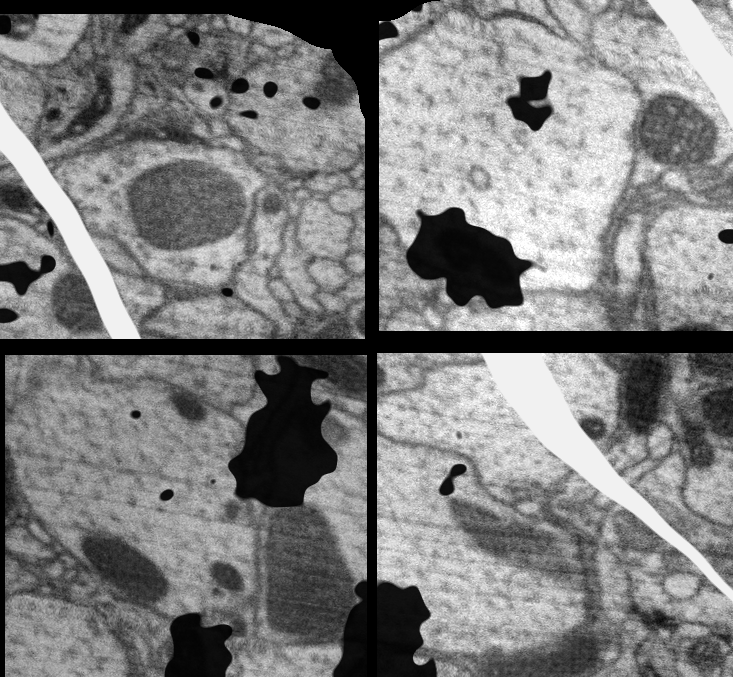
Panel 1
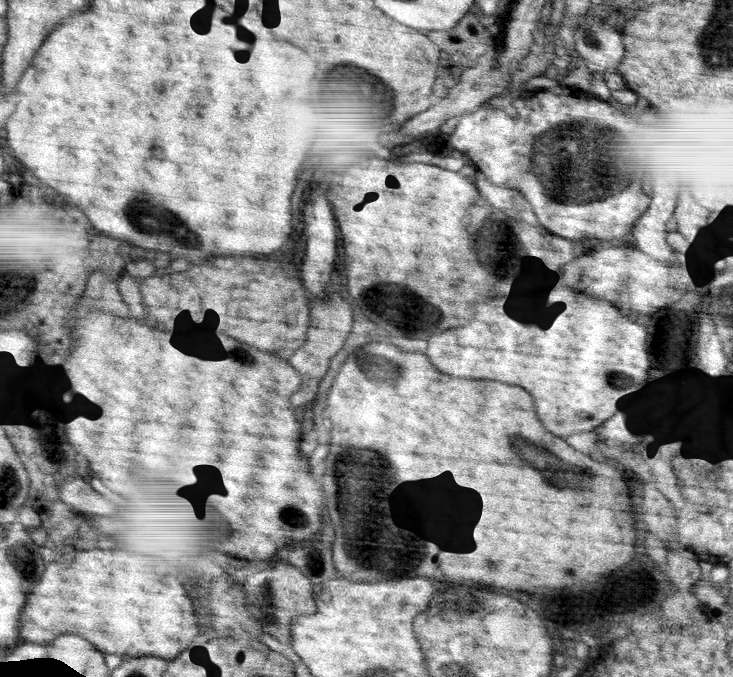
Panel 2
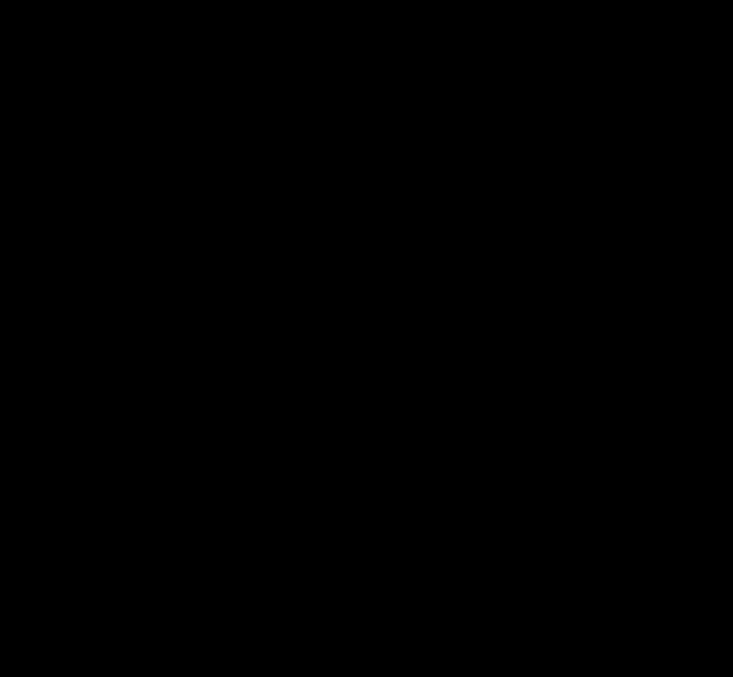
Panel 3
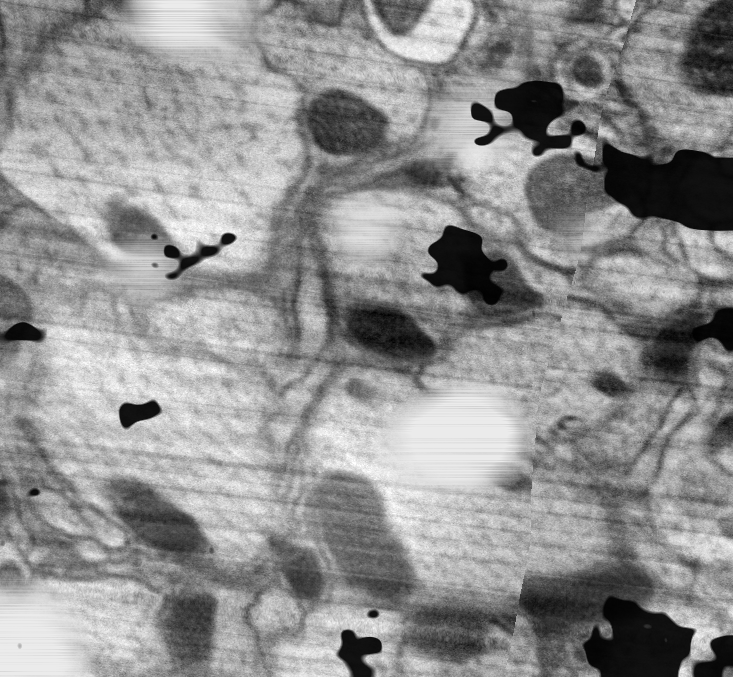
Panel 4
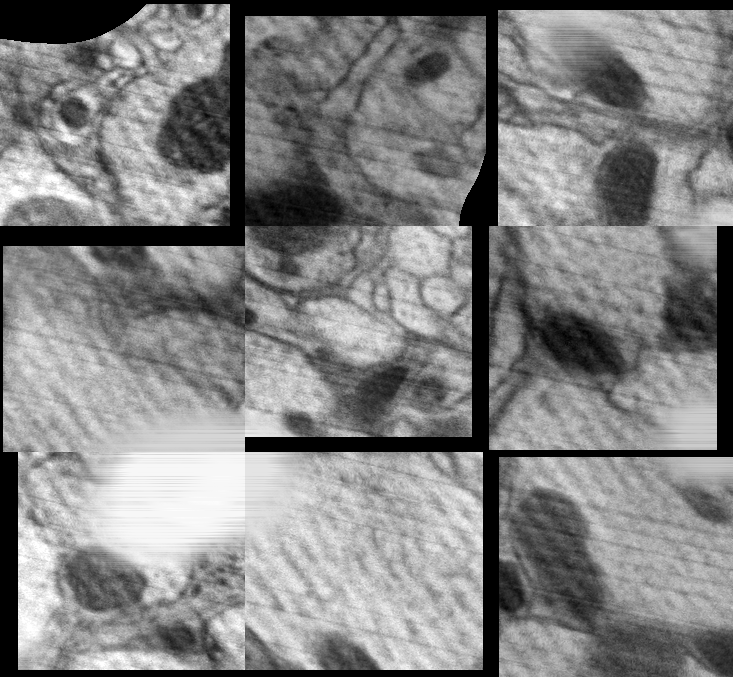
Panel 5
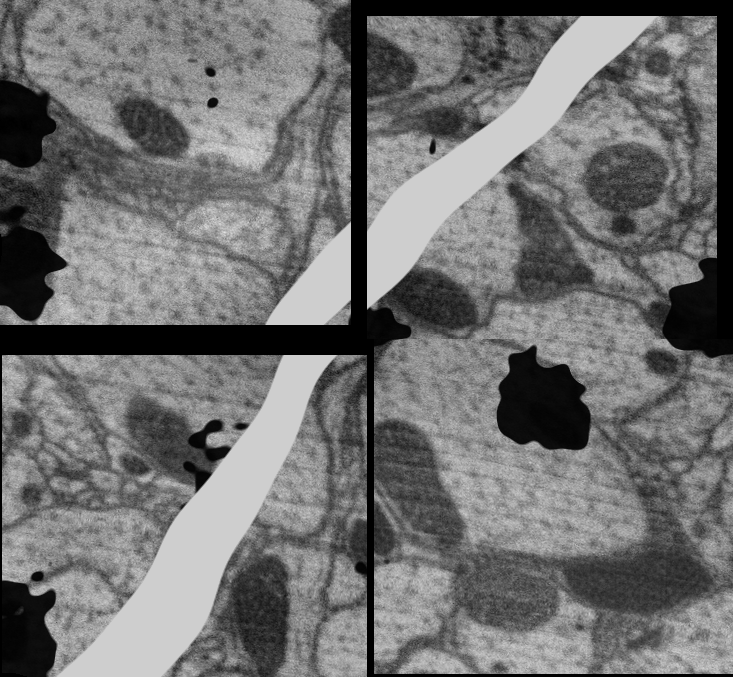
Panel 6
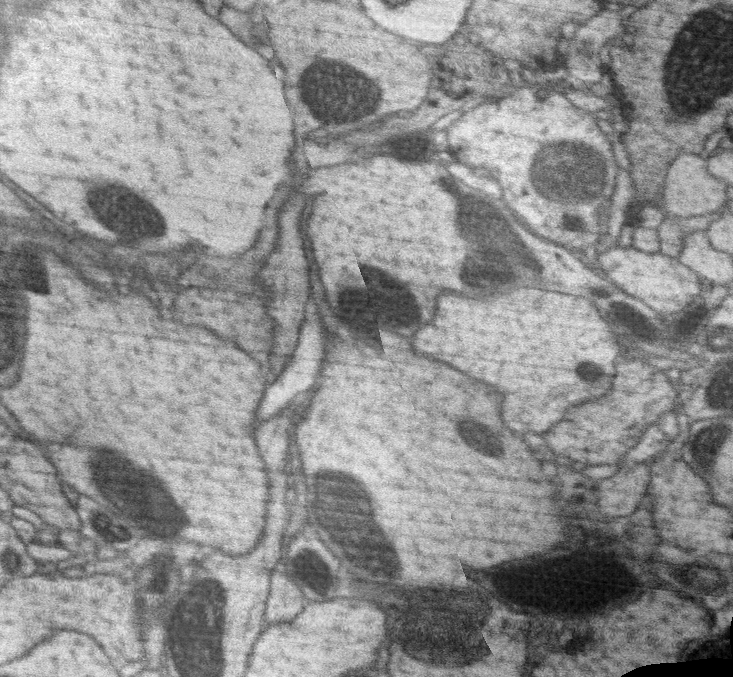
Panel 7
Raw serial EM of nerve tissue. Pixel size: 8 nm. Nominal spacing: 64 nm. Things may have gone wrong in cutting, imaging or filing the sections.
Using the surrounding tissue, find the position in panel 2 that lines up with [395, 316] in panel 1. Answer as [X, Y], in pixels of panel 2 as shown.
[86, 294]

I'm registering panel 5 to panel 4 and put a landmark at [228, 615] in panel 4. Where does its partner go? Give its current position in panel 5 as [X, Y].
[667, 176]

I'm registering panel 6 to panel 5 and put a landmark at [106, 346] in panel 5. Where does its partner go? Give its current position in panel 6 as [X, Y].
[159, 242]

